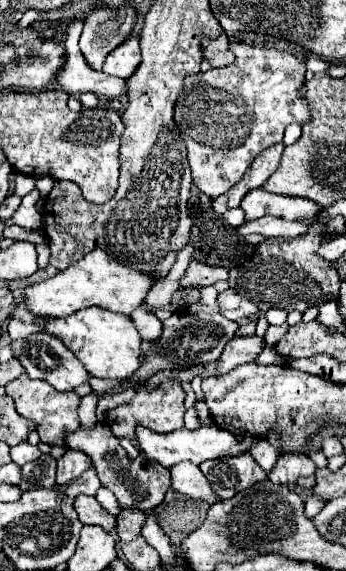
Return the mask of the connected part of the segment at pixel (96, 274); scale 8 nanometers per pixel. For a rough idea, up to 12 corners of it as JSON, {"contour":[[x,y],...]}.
{"contour":[[102,248],[28,286],[32,314],[64,318],[100,306],[130,314],[156,276]]}

